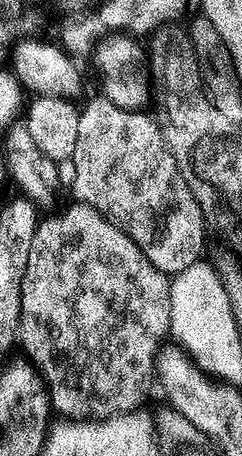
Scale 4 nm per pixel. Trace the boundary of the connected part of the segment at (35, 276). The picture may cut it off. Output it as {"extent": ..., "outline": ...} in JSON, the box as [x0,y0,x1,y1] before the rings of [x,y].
{"extent":[19,202,172,422],"outline":[[[77,202],[70,203],[68,209],[49,220],[41,219],[36,226],[34,242],[30,242],[30,259],[26,262],[26,275],[22,278],[22,304],[19,339],[28,351],[27,357],[36,365],[45,384],[48,385],[48,399],[51,407],[56,408],[64,418],[73,418],[82,422],[87,418],[107,418],[118,416],[121,412],[135,412],[141,407],[144,400],[144,387],[154,376],[156,367],[156,353],[165,343],[164,335],[169,335],[172,323],[170,322],[170,276],[158,270],[154,263],[146,258],[146,254],[124,233],[118,226],[108,221],[98,210]]]}

